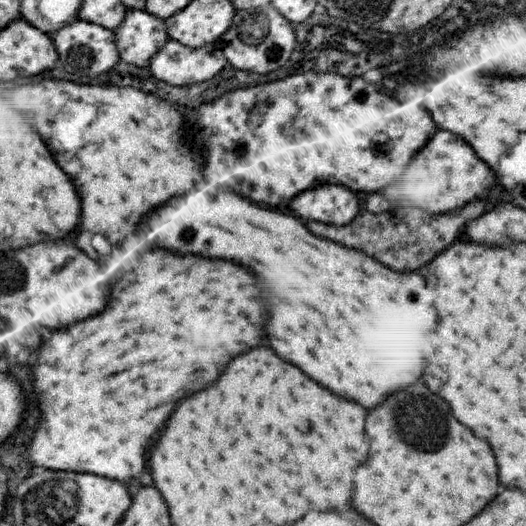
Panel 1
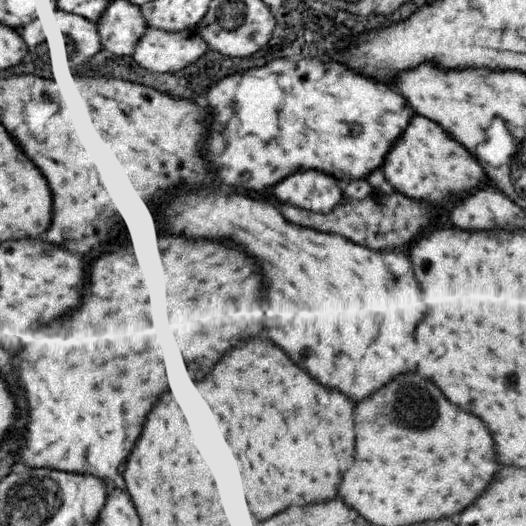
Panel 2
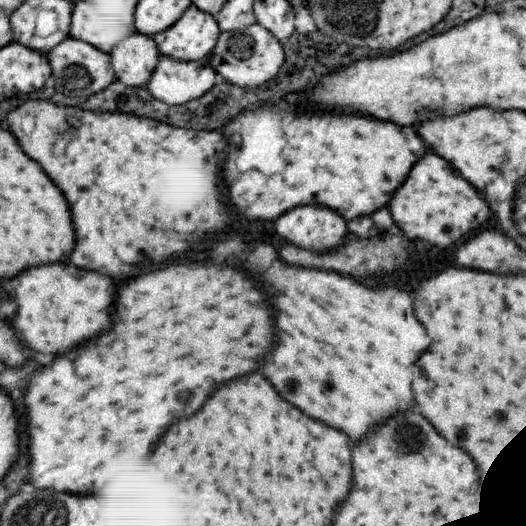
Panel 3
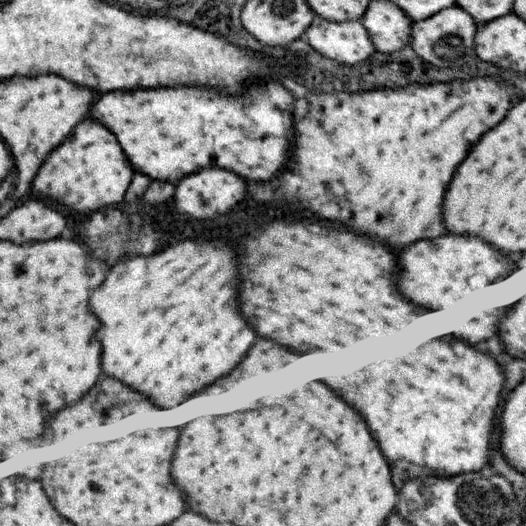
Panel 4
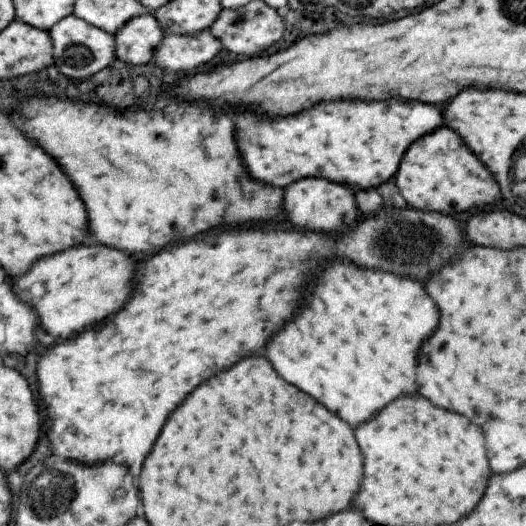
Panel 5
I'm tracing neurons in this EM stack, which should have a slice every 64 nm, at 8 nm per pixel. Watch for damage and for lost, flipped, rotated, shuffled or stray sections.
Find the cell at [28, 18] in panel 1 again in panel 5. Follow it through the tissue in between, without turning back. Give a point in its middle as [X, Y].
[44, 0]

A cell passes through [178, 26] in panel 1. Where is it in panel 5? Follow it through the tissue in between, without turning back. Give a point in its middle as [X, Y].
[193, 10]

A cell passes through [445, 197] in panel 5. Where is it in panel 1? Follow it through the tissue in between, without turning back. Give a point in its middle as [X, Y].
[445, 176]

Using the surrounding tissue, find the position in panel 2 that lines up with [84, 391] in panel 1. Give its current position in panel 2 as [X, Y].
[58, 388]

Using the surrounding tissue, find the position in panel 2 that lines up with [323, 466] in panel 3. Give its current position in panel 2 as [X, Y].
[329, 435]

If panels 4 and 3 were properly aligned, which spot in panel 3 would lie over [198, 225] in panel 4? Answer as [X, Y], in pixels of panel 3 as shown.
[327, 264]

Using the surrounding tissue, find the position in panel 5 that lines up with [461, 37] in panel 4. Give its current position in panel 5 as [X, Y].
[61, 44]

